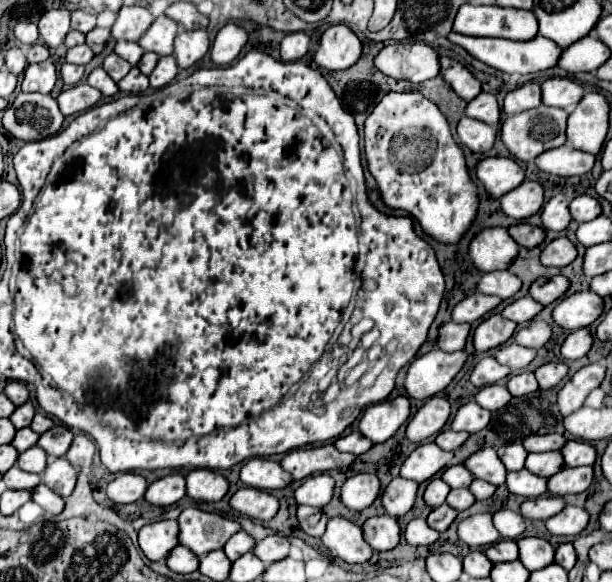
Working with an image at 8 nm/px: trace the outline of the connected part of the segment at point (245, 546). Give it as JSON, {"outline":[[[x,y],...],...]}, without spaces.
{"outline":[[[239,530],[239,532],[233,534],[233,538],[229,538],[229,542],[223,546],[223,552],[225,552],[227,558],[233,562],[233,560],[237,560],[239,556],[243,556],[245,552],[249,552],[249,550],[253,548],[253,544],[255,544],[255,540],[253,540],[247,532]]]}

